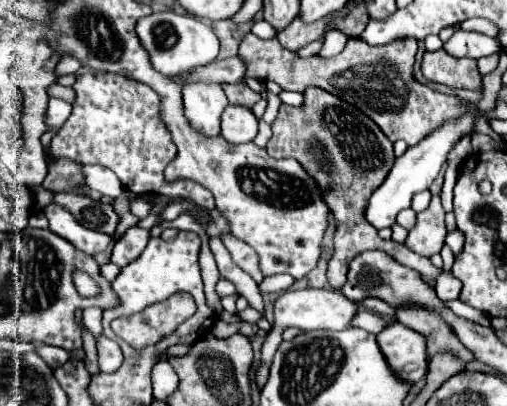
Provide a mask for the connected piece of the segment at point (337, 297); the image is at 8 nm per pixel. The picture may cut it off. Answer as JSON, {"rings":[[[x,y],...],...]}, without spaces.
{"rings":[[[303,289],[303,291],[285,291],[277,301],[275,301],[275,327],[269,331],[267,341],[263,343],[263,361],[261,367],[257,371],[257,385],[263,387],[263,383],[267,381],[267,369],[271,363],[271,355],[275,355],[275,347],[279,347],[281,333],[285,327],[297,327],[303,331],[309,329],[333,329],[333,331],[343,331],[347,327],[351,327],[353,317],[359,311],[359,303],[347,299],[345,295],[341,295],[339,291],[331,291],[331,289]]]}

